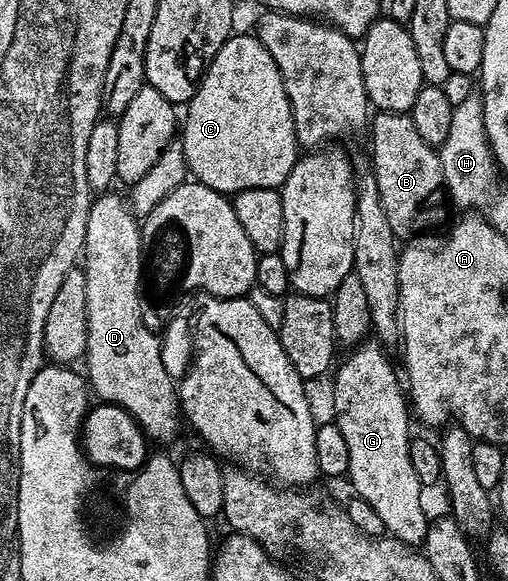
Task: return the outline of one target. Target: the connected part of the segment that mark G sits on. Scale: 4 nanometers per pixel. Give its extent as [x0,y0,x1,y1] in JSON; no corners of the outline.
[332,338,430,546]

